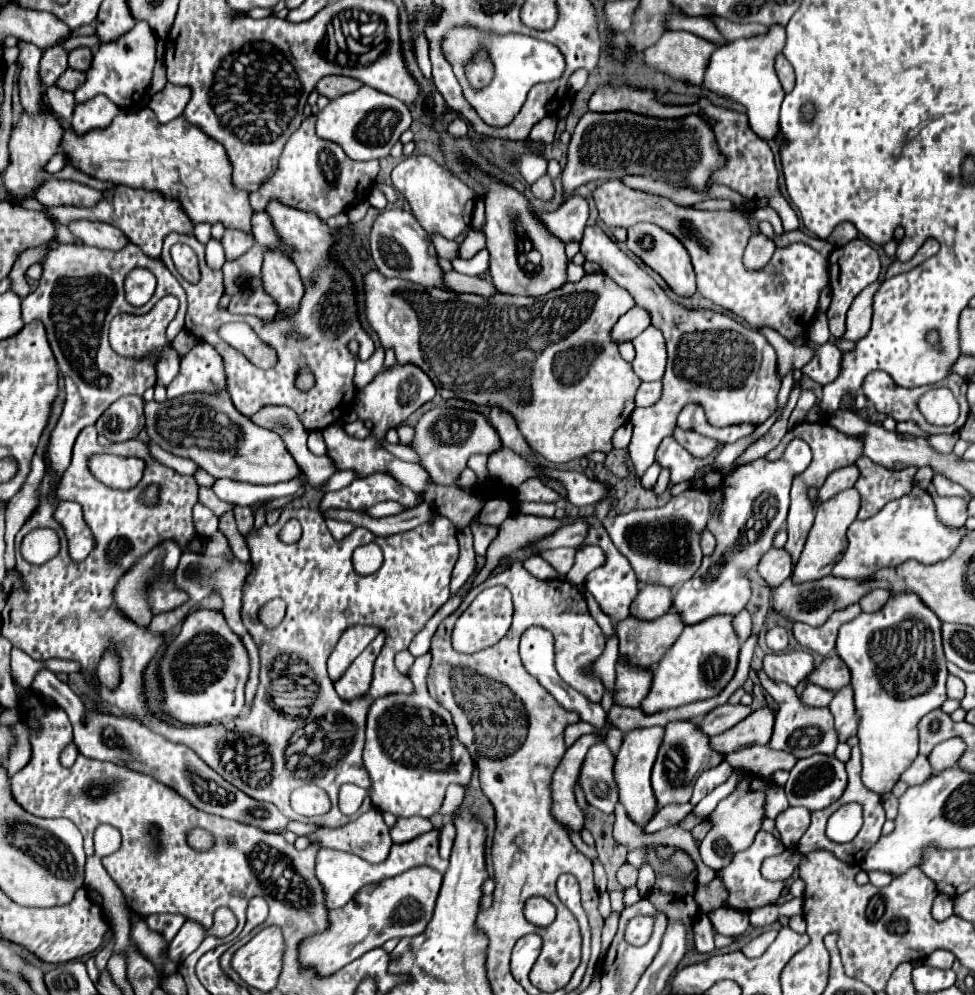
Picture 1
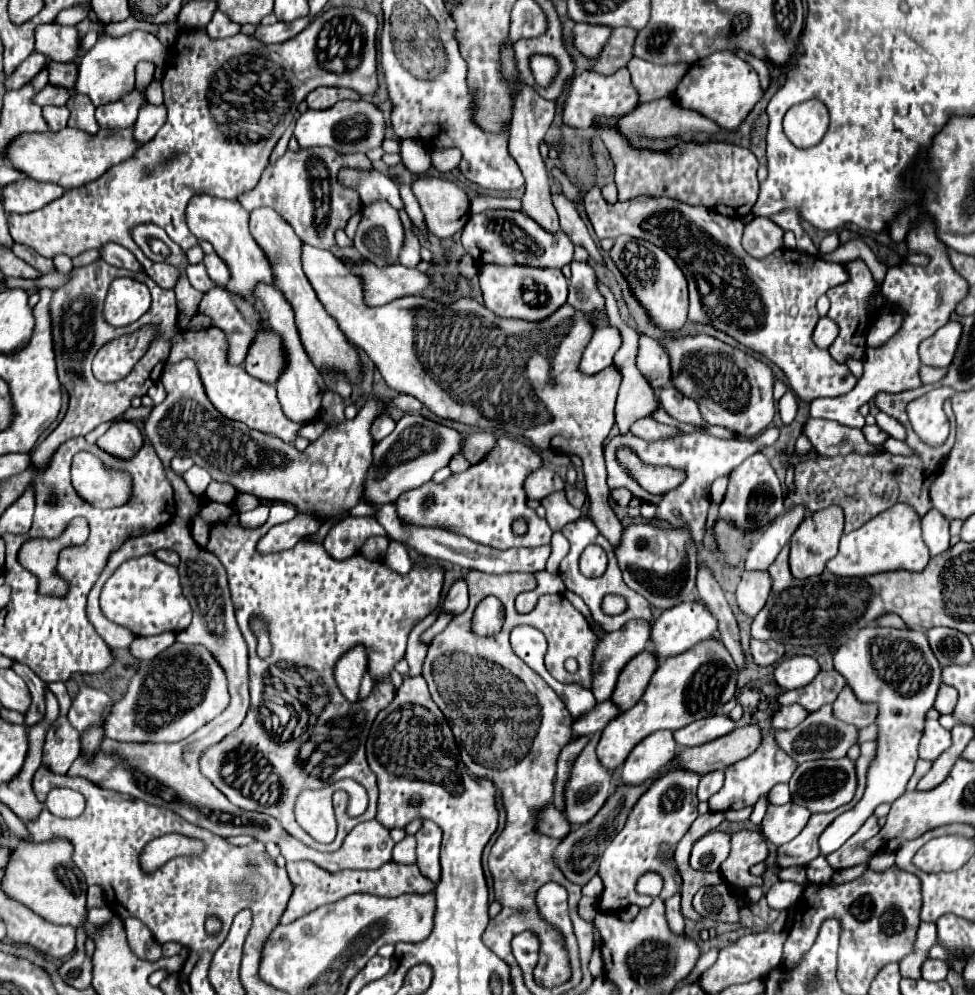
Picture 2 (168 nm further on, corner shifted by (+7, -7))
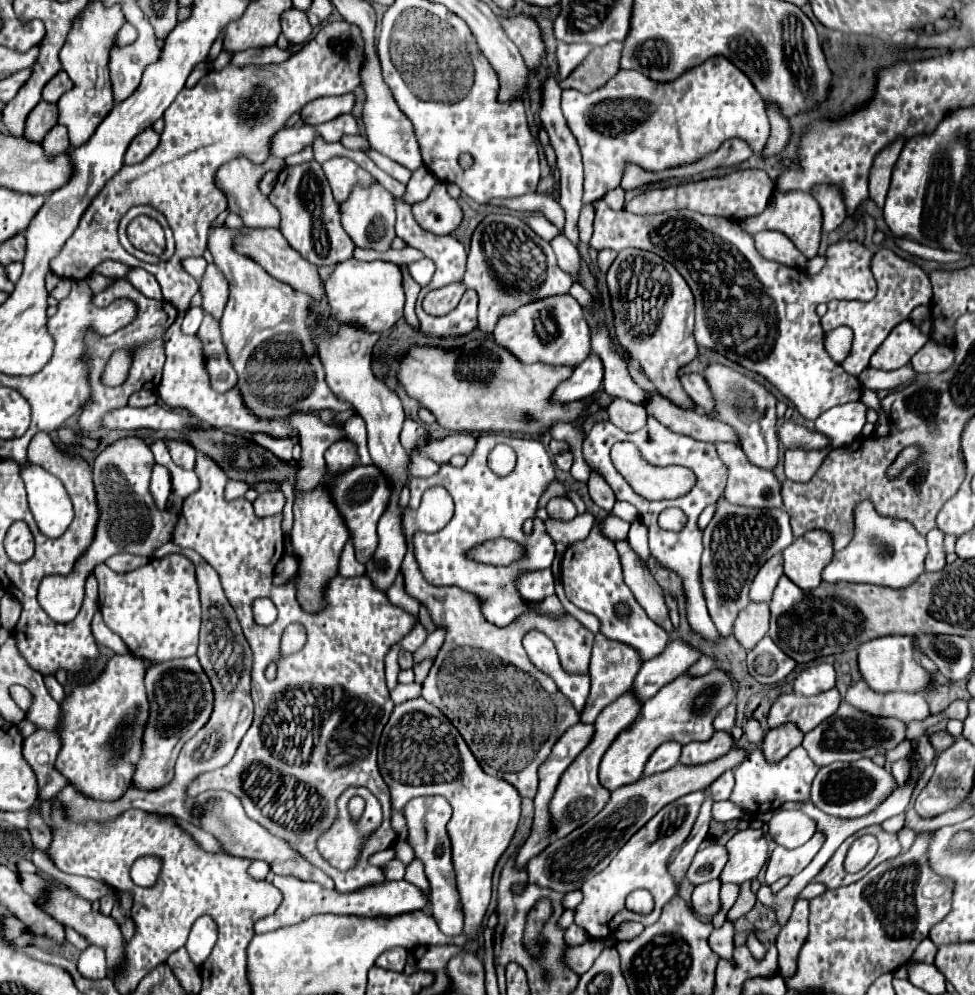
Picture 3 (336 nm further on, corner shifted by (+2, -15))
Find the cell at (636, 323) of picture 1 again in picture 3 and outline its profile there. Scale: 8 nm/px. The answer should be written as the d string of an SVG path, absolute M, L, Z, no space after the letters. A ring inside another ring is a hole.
M590 355L582 365L574 369L570 379L562 381L554 389L554 401L572 403L590 397L602 385L602 361L596 355Z

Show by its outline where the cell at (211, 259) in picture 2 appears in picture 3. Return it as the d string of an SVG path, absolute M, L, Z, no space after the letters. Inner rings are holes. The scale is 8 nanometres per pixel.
M214 265L206 267L206 273L200 281L200 293L204 313L212 315L214 319L220 319L228 301L228 283L226 279L222 279L222 275L216 271Z

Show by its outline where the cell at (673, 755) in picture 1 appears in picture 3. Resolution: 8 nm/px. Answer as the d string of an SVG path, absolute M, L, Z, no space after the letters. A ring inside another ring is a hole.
M696 791L696 793L676 799L674 803L670 803L668 807L658 811L634 837L630 837L630 841L618 851L618 855L612 859L612 863L602 873L598 873L598 875L590 877L586 883L582 883L582 887L580 887L582 901L574 909L574 923L578 927L582 927L590 939L610 937L622 921L636 919L642 925L652 925L658 921L664 903L670 901L678 891L674 877L668 873L668 859L670 859L672 851L676 847L680 847L686 841L686 837L690 835L702 801L704 801L704 791ZM634 889L652 891L656 907L650 915L642 917L642 915L628 913L624 909L624 899Z

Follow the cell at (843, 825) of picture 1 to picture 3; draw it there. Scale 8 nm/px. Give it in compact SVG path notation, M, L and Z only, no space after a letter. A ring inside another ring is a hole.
M888 635L888 637L878 637L868 643L864 643L858 649L858 665L862 679L880 693L886 691L926 691L930 685L930 673L916 661L914 657L914 647L912 647L912 637L906 635Z

